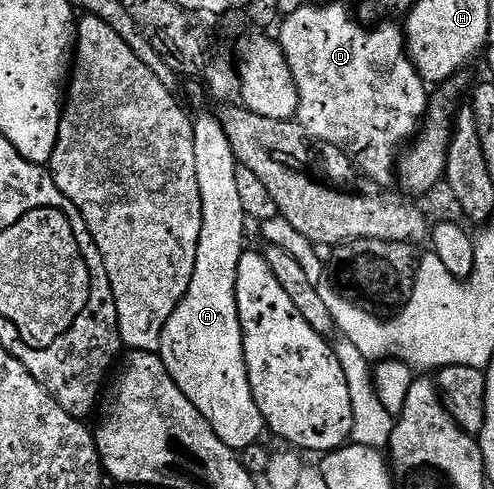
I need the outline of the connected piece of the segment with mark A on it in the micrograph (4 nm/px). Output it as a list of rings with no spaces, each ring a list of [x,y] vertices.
[[[216,114],[196,116],[193,132],[195,133],[195,177],[199,177],[199,197],[203,201],[203,229],[199,233],[199,249],[195,257],[195,273],[191,277],[191,285],[163,329],[159,354],[167,365],[175,385],[179,385],[187,401],[191,401],[191,405],[195,405],[195,409],[199,409],[199,413],[207,417],[219,441],[226,443],[233,451],[244,453],[248,447],[253,447],[260,441],[261,434],[266,434],[267,428],[263,413],[255,401],[255,393],[251,389],[247,373],[239,305],[235,293],[239,261],[247,249],[245,243],[247,216],[235,182],[239,164],[231,149],[231,141],[227,141],[227,133],[223,133],[223,125]]]

